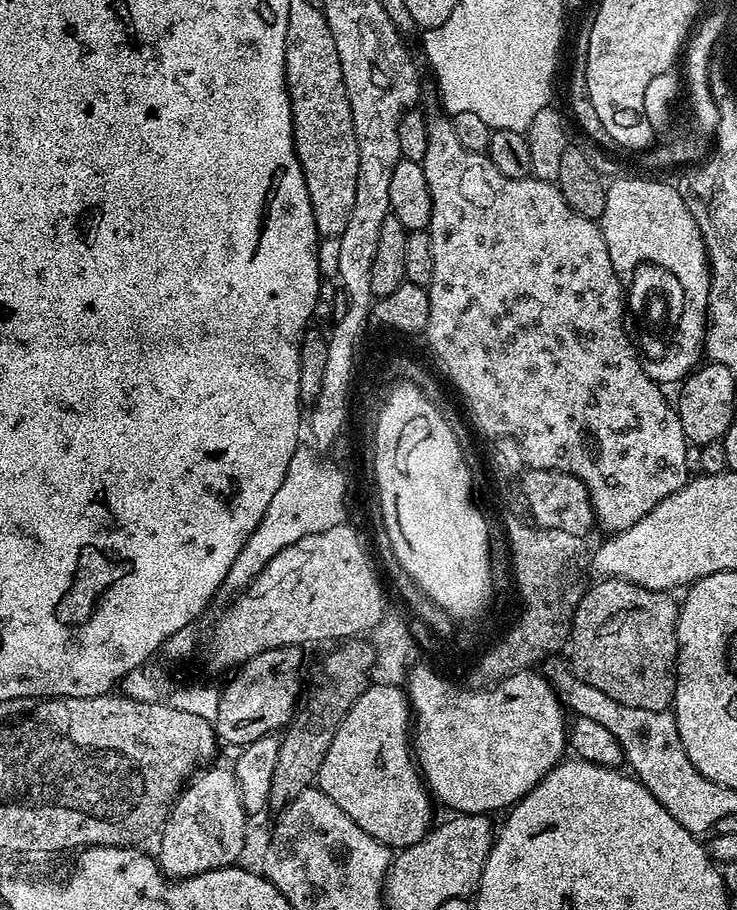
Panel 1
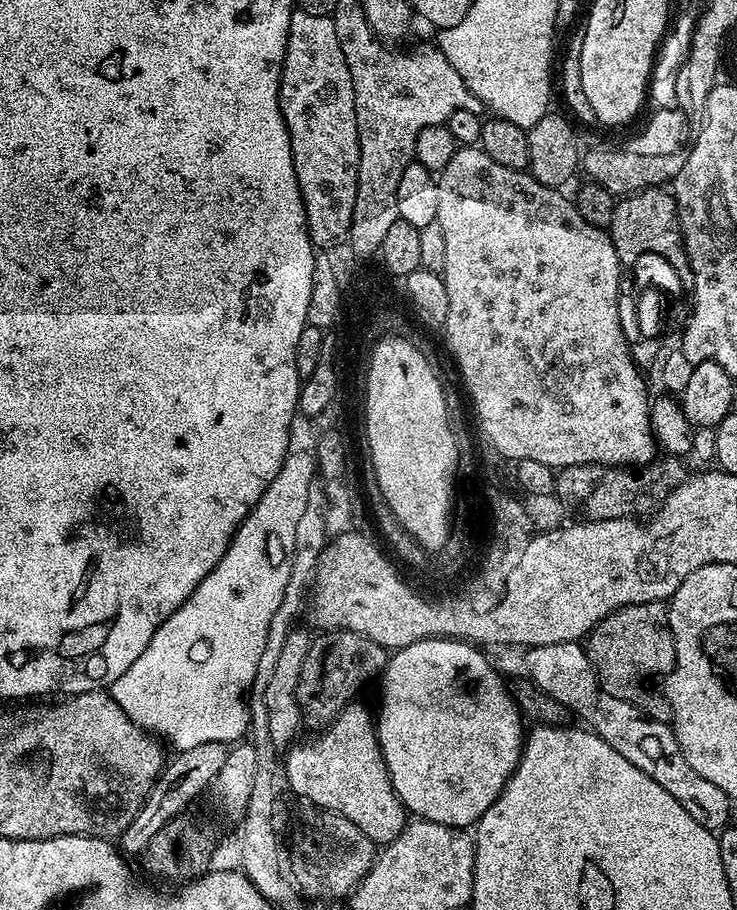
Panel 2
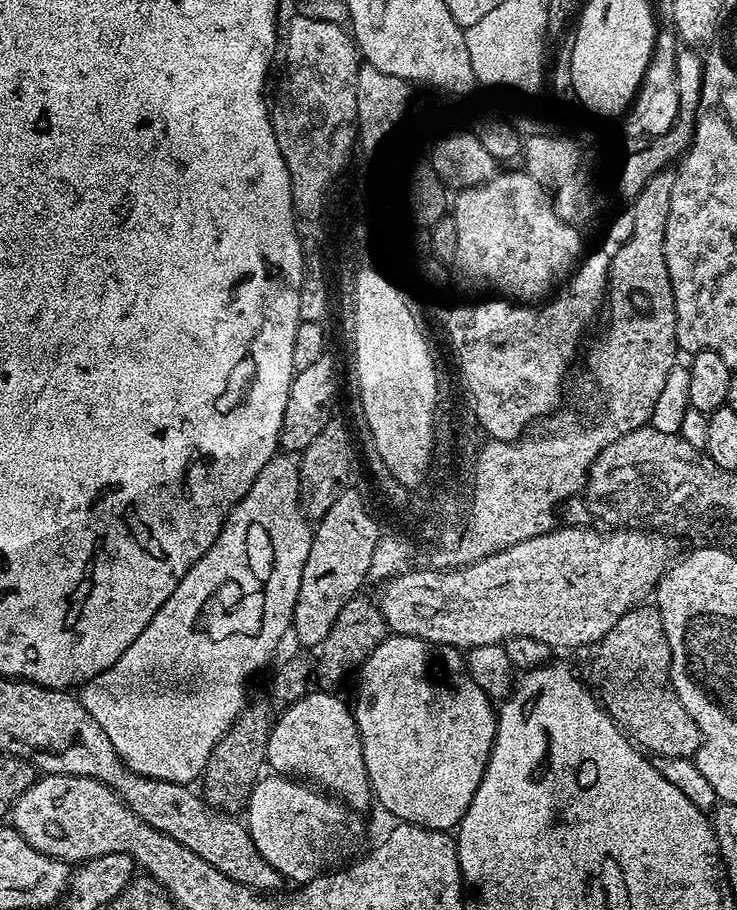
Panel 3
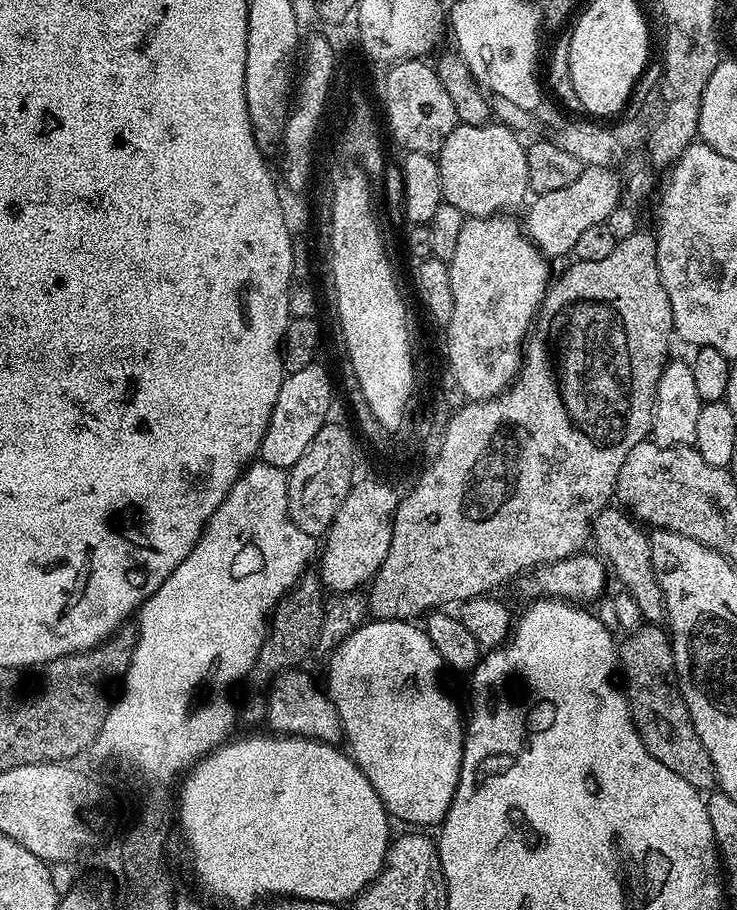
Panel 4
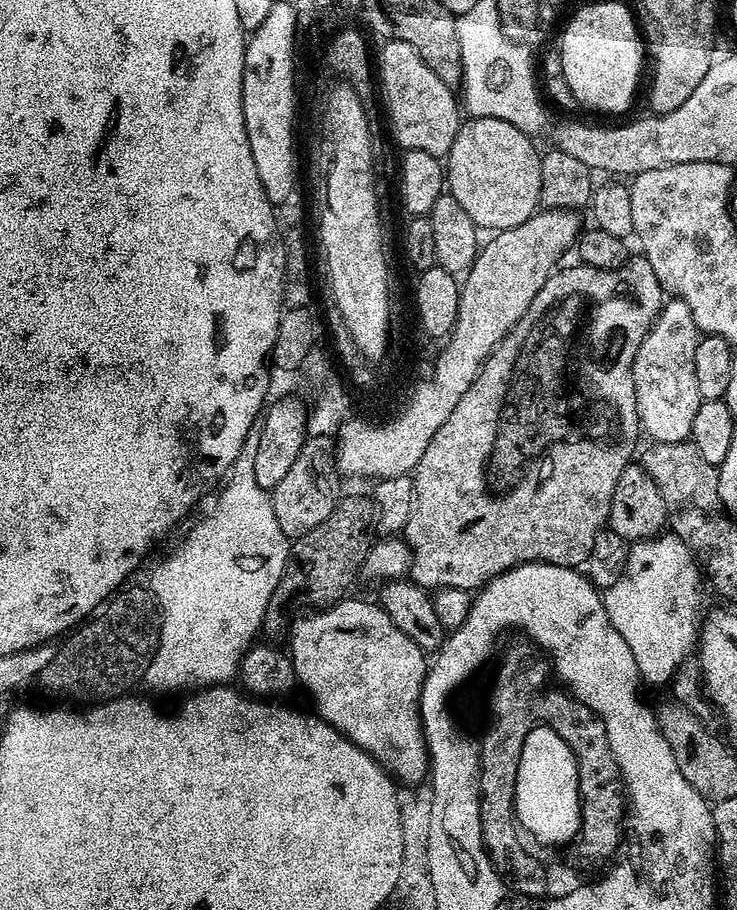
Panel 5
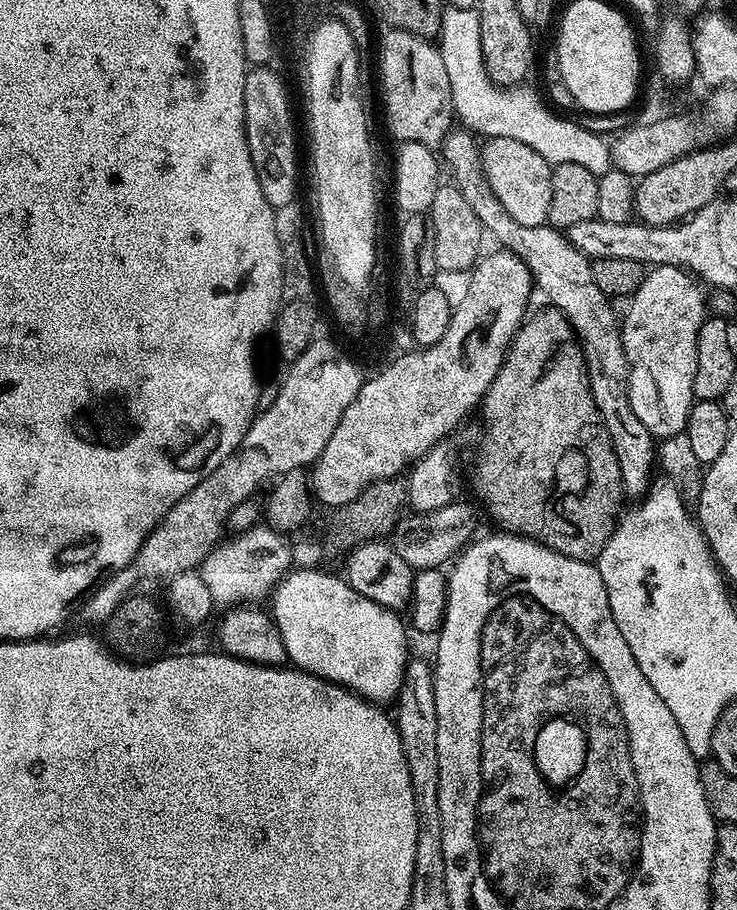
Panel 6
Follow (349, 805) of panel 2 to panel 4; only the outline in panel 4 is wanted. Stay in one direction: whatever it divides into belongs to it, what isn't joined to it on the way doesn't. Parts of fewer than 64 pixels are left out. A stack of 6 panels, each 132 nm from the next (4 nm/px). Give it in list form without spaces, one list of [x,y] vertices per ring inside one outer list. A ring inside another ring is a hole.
[[[293,670],[282,672],[276,677],[266,696],[266,724],[273,733],[287,734],[290,736],[305,736],[308,740],[323,740],[325,742],[336,742],[341,739],[342,729],[338,710],[333,706],[331,698],[323,687],[316,685],[316,680],[305,670]]]

